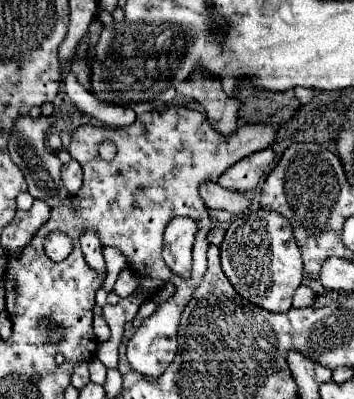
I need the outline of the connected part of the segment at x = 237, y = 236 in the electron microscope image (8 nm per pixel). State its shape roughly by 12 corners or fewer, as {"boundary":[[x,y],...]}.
{"boundary":[[235,217],[221,265],[235,291],[283,313],[303,279],[291,223]]}

